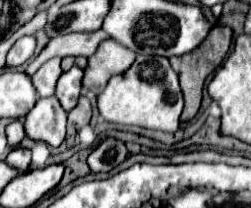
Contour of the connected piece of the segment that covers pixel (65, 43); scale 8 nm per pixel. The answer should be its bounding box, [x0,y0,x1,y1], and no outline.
[25,31,107,75]

